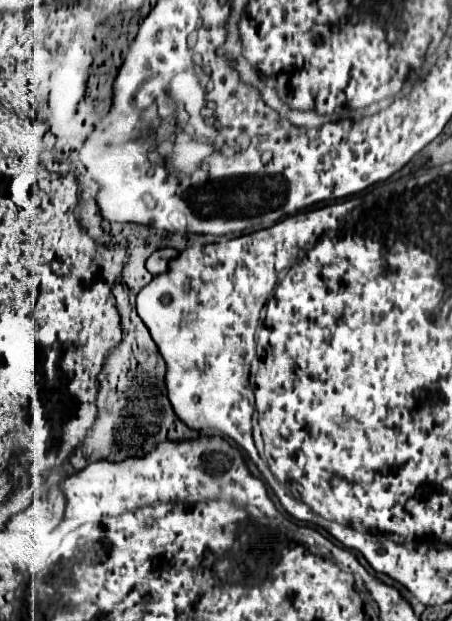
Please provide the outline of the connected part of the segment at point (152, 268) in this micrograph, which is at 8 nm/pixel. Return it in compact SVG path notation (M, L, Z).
M159 249L147 259L147 271L151 275L161 275L169 269L169 261L179 255L177 249Z

